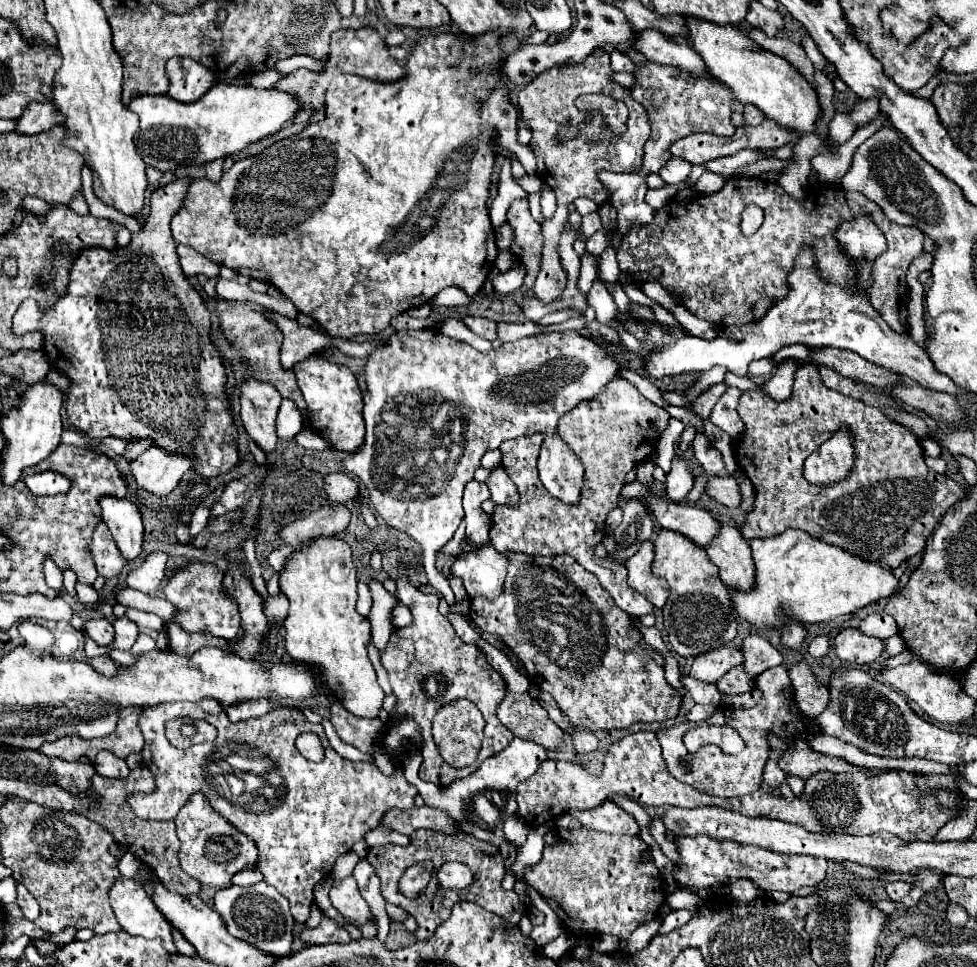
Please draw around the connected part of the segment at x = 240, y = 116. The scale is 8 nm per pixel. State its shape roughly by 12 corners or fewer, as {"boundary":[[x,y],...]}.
{"boundary":[[214,84],[192,104],[136,96],[134,144],[162,172],[232,156],[300,110]]}

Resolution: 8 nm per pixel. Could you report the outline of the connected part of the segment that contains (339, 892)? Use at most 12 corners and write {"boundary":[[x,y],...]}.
{"boundary":[[352,876],[332,886],[330,902],[360,924],[372,916]]}

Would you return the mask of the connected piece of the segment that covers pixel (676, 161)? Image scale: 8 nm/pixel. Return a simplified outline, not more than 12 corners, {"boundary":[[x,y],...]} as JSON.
{"boundary":[[670,158],[658,174],[666,184],[682,184],[690,162]]}

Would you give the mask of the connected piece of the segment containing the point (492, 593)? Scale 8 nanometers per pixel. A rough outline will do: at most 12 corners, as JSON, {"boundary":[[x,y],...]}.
{"boundary":[[490,544],[458,556],[470,598],[502,592],[508,558]]}

